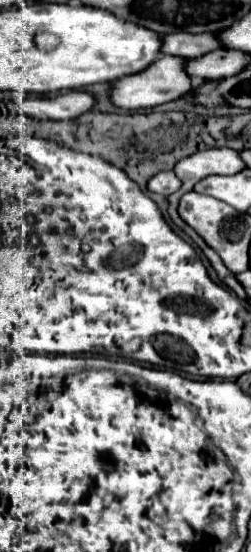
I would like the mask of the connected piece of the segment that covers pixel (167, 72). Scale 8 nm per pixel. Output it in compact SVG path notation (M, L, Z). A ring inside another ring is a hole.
M163 55L159 61L155 61L149 69L129 75L117 83L113 83L111 89L111 101L117 107L123 109L139 109L139 107L155 107L155 105L163 105L167 101L179 99L185 93L189 93L189 89L193 87L193 81L189 77L189 73L185 71L189 59L185 57L177 57L177 55Z

